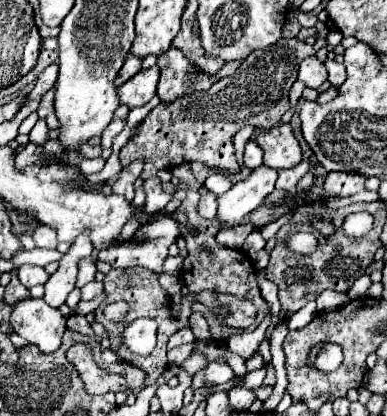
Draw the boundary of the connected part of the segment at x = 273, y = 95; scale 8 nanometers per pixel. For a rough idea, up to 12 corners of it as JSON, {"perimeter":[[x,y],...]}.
{"perimeter":[[298,38],[208,92],[158,104],[120,150],[142,180],[194,160],[238,172],[232,136],[290,110]]}

